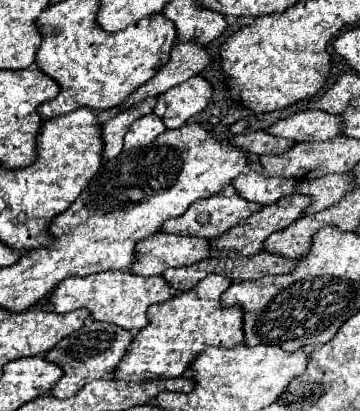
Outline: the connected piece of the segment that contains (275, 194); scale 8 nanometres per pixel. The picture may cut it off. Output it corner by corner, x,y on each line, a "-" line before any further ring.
255,171
247,175
239,175
231,185
237,189
237,195
245,201
253,201
259,205
269,205
279,201
283,195
293,193
293,185
297,181
293,179
279,179
279,177
265,177

